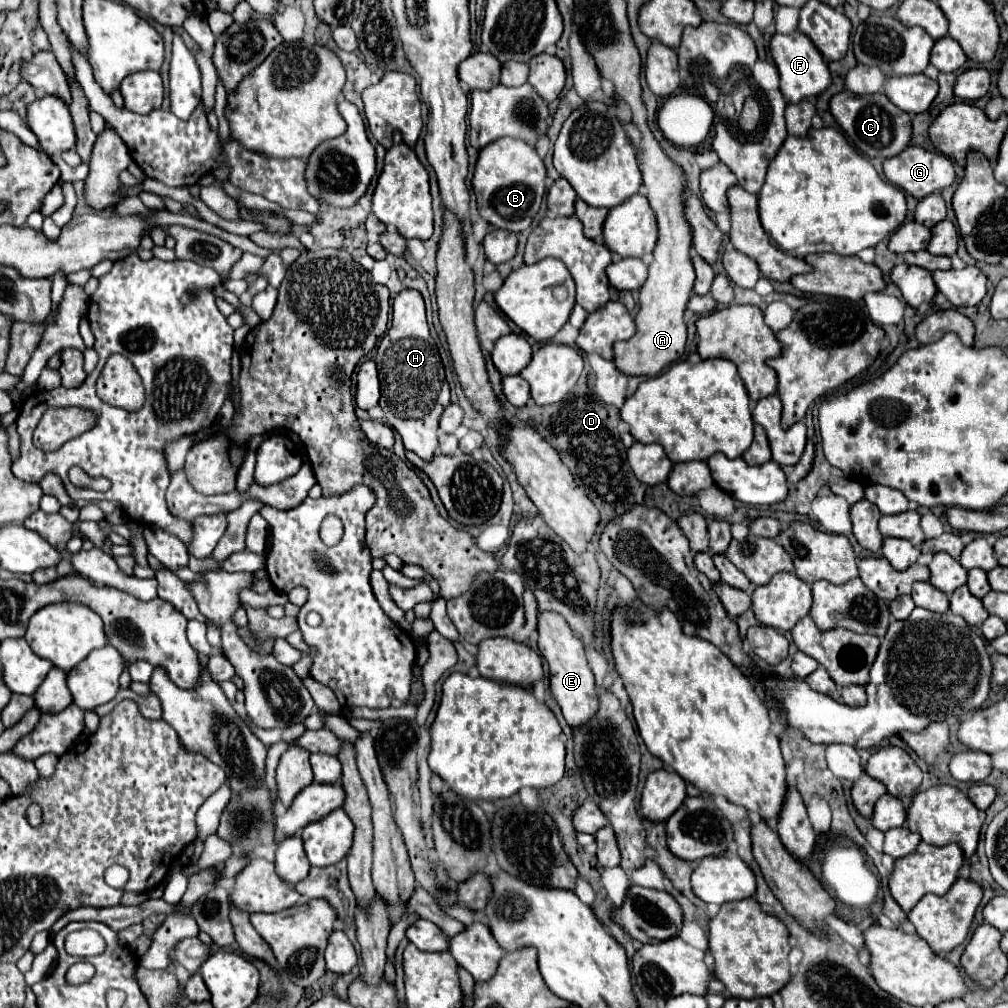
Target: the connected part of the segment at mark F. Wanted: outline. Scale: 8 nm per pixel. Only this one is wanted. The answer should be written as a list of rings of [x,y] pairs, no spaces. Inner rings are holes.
[[[793,31],[789,35],[775,33],[771,37],[769,49],[771,49],[773,61],[779,69],[781,93],[785,95],[785,99],[789,103],[797,103],[801,99],[813,99],[813,97],[821,95],[831,85],[831,73],[827,69],[827,63],[823,61],[817,47],[809,41],[809,37],[805,37],[801,31]]]

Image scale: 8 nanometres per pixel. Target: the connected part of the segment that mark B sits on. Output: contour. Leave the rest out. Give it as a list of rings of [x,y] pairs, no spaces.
[[[501,137],[501,141],[491,141],[481,149],[471,185],[477,195],[479,213],[485,221],[499,229],[521,233],[531,225],[541,207],[545,195],[545,165],[533,145],[513,137]]]

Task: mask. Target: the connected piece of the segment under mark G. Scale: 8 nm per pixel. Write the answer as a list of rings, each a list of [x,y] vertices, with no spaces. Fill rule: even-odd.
[[[907,147],[899,155],[885,159],[883,161],[883,173],[885,173],[889,183],[893,183],[895,187],[913,195],[915,199],[923,199],[931,193],[939,193],[941,189],[949,187],[955,181],[953,163],[941,153],[933,153],[933,151],[927,151],[921,147]]]

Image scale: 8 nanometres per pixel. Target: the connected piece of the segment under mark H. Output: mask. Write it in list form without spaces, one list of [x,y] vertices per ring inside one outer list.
[[[401,291],[393,301],[393,323],[391,329],[379,343],[375,363],[381,377],[381,409],[387,425],[397,431],[403,439],[403,447],[413,451],[425,461],[437,451],[437,429],[439,417],[445,405],[451,401],[449,383],[445,381],[445,369],[431,339],[429,325],[425,319],[425,303],[419,291]]]

